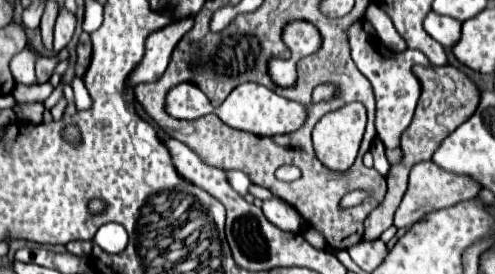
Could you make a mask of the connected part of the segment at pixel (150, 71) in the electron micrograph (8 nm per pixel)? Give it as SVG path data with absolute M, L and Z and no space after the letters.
M186 17L182 21L174 21L172 25L166 25L164 29L158 29L148 35L144 47L144 57L140 65L128 75L126 83L136 87L140 83L152 83L160 79L168 67L170 53L176 47L176 43L182 39L184 33L188 33L194 25L194 17Z

